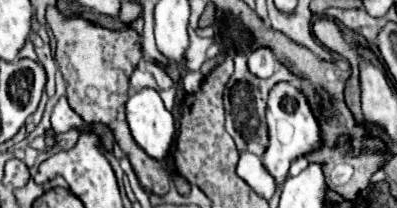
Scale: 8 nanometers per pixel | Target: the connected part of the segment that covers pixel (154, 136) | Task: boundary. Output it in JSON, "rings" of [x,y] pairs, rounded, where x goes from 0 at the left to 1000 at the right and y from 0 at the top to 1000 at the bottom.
{"rings":[[[363,423],[327,452],[317,490],[317,577],[343,692],[393,779],[418,779],[443,606],[398,442]]]}

